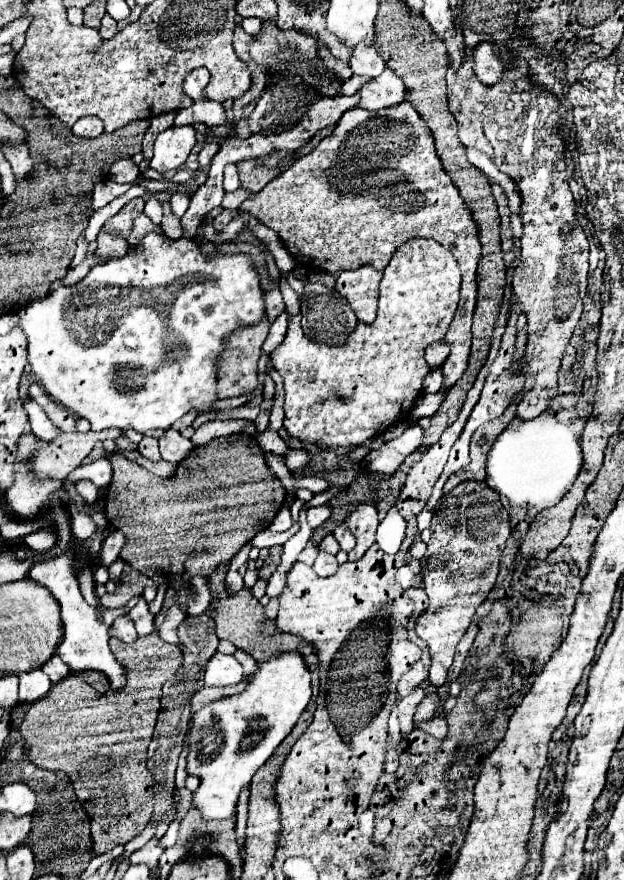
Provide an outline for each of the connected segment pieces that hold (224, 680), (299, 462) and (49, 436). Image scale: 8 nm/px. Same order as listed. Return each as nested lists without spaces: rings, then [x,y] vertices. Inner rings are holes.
[[[215,654],[205,670],[205,684],[207,686],[227,686],[227,684],[239,684],[243,678],[243,668],[235,660],[235,656],[227,654]]]
[[[291,450],[287,456],[285,456],[285,464],[289,470],[297,470],[301,466],[305,466],[309,462],[309,454],[305,450]]]
[[[32,399],[23,402],[27,414],[29,414],[29,422],[31,422],[31,430],[35,436],[39,436],[41,440],[55,440],[61,432],[53,426],[53,422],[47,418],[47,414],[41,410],[41,406]]]

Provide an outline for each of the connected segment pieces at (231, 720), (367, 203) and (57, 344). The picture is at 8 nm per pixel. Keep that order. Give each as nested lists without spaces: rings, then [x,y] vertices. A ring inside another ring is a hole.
[[[277,656],[259,664],[259,670],[245,692],[211,702],[193,716],[187,774],[201,778],[201,786],[193,794],[193,804],[201,810],[205,820],[235,816],[241,788],[251,782],[253,774],[293,730],[307,708],[309,698],[311,676],[301,656]],[[261,722],[263,726],[259,726]],[[255,732],[261,732],[261,740],[247,742]]]
[[[405,96],[405,102],[395,106],[395,108],[385,108],[385,110],[377,110],[377,112],[369,112],[369,110],[363,110],[363,108],[351,108],[349,112],[345,112],[345,116],[337,122],[337,126],[333,128],[333,132],[323,138],[309,154],[301,156],[295,164],[291,164],[281,176],[277,176],[275,180],[271,180],[261,192],[249,196],[241,206],[239,210],[235,210],[235,214],[241,214],[241,212],[247,212],[251,214],[253,218],[257,218],[261,224],[265,224],[267,228],[275,230],[279,234],[279,238],[283,240],[283,246],[287,246],[289,254],[301,264],[305,266],[307,270],[321,270],[321,272],[329,272],[329,274],[339,274],[339,272],[345,272],[345,270],[357,270],[365,264],[371,264],[373,268],[377,270],[383,270],[389,260],[393,258],[395,250],[413,240],[413,238],[433,238],[437,240],[441,246],[445,246],[447,250],[453,252],[457,264],[461,266],[461,276],[463,276],[463,284],[461,284],[461,300],[459,300],[459,306],[457,306],[457,312],[455,312],[455,318],[449,326],[449,332],[443,340],[447,340],[451,344],[451,354],[449,358],[445,360],[445,364],[441,366],[443,374],[445,374],[445,380],[447,380],[447,386],[453,386],[461,374],[465,372],[467,368],[467,358],[469,358],[469,348],[471,348],[471,318],[473,318],[473,310],[475,310],[475,304],[477,304],[477,282],[475,282],[475,270],[477,270],[477,264],[479,264],[479,258],[481,258],[481,244],[477,240],[477,224],[473,224],[473,216],[469,216],[469,210],[465,208],[465,202],[461,200],[461,194],[457,192],[455,184],[449,180],[449,176],[445,176],[445,170],[441,166],[441,160],[437,156],[437,150],[435,150],[435,144],[433,144],[433,136],[431,136],[431,130],[429,126],[421,120],[421,116],[413,110],[413,106],[409,104],[409,96]]]
[[[161,230],[149,232],[137,246],[133,252],[121,256],[121,258],[113,258],[107,262],[99,262],[91,268],[91,272],[77,282],[75,286],[59,286],[55,288],[49,296],[35,300],[23,308],[17,308],[15,314],[19,316],[19,328],[23,330],[29,346],[27,346],[27,354],[29,354],[29,364],[33,368],[33,374],[39,378],[41,386],[47,390],[47,394],[57,400],[59,404],[63,404],[65,408],[69,408],[71,412],[75,412],[77,416],[85,418],[91,422],[91,430],[99,432],[105,428],[119,428],[119,430],[129,430],[133,428],[135,432],[145,434],[147,430],[157,430],[157,428],[171,428],[171,424],[175,420],[179,420],[181,416],[185,416],[187,412],[195,410],[199,414],[207,414],[213,412],[213,404],[219,400],[217,396],[217,378],[219,378],[219,358],[225,350],[225,340],[229,340],[229,336],[243,326],[253,326],[259,324],[265,318],[265,300],[263,300],[263,288],[261,288],[261,278],[257,274],[257,270],[253,268],[253,260],[243,254],[223,254],[223,252],[215,252],[213,256],[205,256],[201,252],[201,248],[193,242],[193,238],[167,238]]]

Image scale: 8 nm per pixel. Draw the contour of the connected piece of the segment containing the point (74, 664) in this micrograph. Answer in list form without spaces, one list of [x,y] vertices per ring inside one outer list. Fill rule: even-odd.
[[[61,554],[53,560],[47,562],[39,562],[29,570],[29,578],[39,582],[41,586],[45,586],[61,604],[61,618],[63,618],[63,642],[57,648],[57,654],[61,656],[61,660],[71,668],[71,672],[83,672],[83,670],[97,670],[103,672],[111,684],[113,690],[121,690],[127,684],[127,670],[123,664],[119,664],[109,648],[109,626],[111,626],[111,610],[99,612],[97,608],[89,606],[81,592],[79,592],[79,584],[73,572],[73,556],[71,554]]]

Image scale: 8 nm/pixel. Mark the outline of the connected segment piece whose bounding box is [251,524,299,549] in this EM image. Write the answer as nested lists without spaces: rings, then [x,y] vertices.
[[[293,524],[287,532],[273,532],[273,530],[266,528],[258,532],[251,542],[258,549],[270,548],[274,545],[283,545],[297,530],[299,530],[299,524]]]

